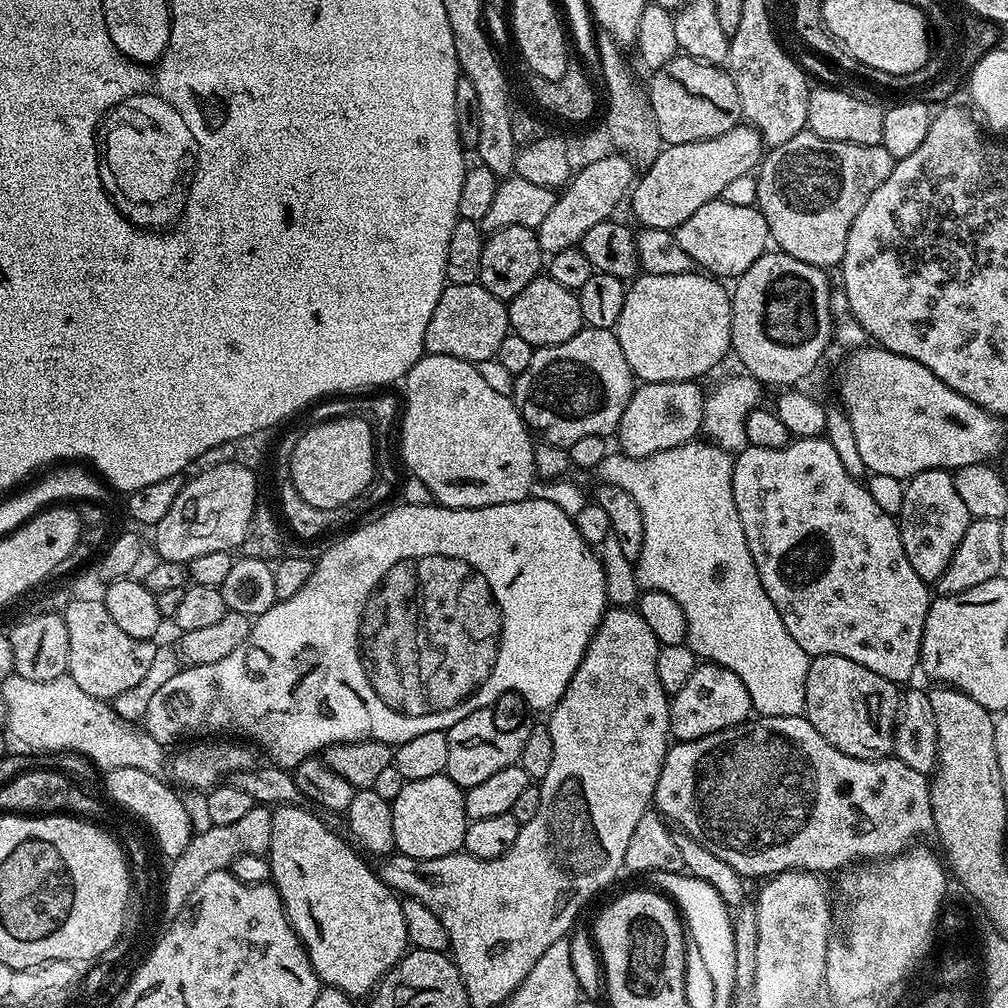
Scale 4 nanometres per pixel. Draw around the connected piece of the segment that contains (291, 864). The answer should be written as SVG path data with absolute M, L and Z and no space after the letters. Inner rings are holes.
M281 804L272 808L270 850L267 855L272 867L271 883L282 898L288 921L304 943L321 985L342 990L353 998L367 997L409 951L402 900L383 884L375 867L371 863L368 865L363 860L365 857L351 843L348 845L315 814L311 807L300 804Z

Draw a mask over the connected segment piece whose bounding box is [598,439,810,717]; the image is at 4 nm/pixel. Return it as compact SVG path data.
M699 439L691 440L688 444L674 446L670 450L662 450L658 454L650 454L646 458L634 458L623 454L610 454L602 461L598 469L599 479L605 484L620 486L626 490L630 497L634 498L638 510L642 516L642 546L640 556L634 561L637 582L641 589L652 589L668 594L678 602L681 607L681 615L684 616L684 628L688 637L686 643L701 661L719 664L722 668L728 668L742 679L743 684L750 694L753 711L761 716L794 717L801 716L805 708L805 684L808 673L809 655L786 630L774 602L770 602L770 594L762 586L762 578L758 578L758 566L754 566L754 558L750 554L750 546L746 546L746 534L742 530L742 518L738 518L738 510L734 506L734 494L732 493L732 465L733 453L722 450L717 444L703 442Z

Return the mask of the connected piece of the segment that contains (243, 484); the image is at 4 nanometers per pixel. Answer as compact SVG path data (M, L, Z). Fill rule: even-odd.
M223 464L206 468L195 473L193 480L185 483L183 490L174 498L174 506L163 516L162 522L154 525L156 532L156 556L161 560L188 565L201 554L215 554L217 550L232 552L239 549L246 538L248 524L258 505L256 498L256 475L253 469L242 464Z

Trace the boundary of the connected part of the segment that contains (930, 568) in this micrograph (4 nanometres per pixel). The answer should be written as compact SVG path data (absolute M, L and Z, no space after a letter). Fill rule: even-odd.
M949 469L922 470L916 476L909 476L904 485L898 523L902 550L906 550L910 566L914 566L914 574L926 582L939 580L946 566L950 566L950 558L954 558L954 550L958 550L958 542L962 542L962 534L966 534L973 519L954 488L954 478Z

